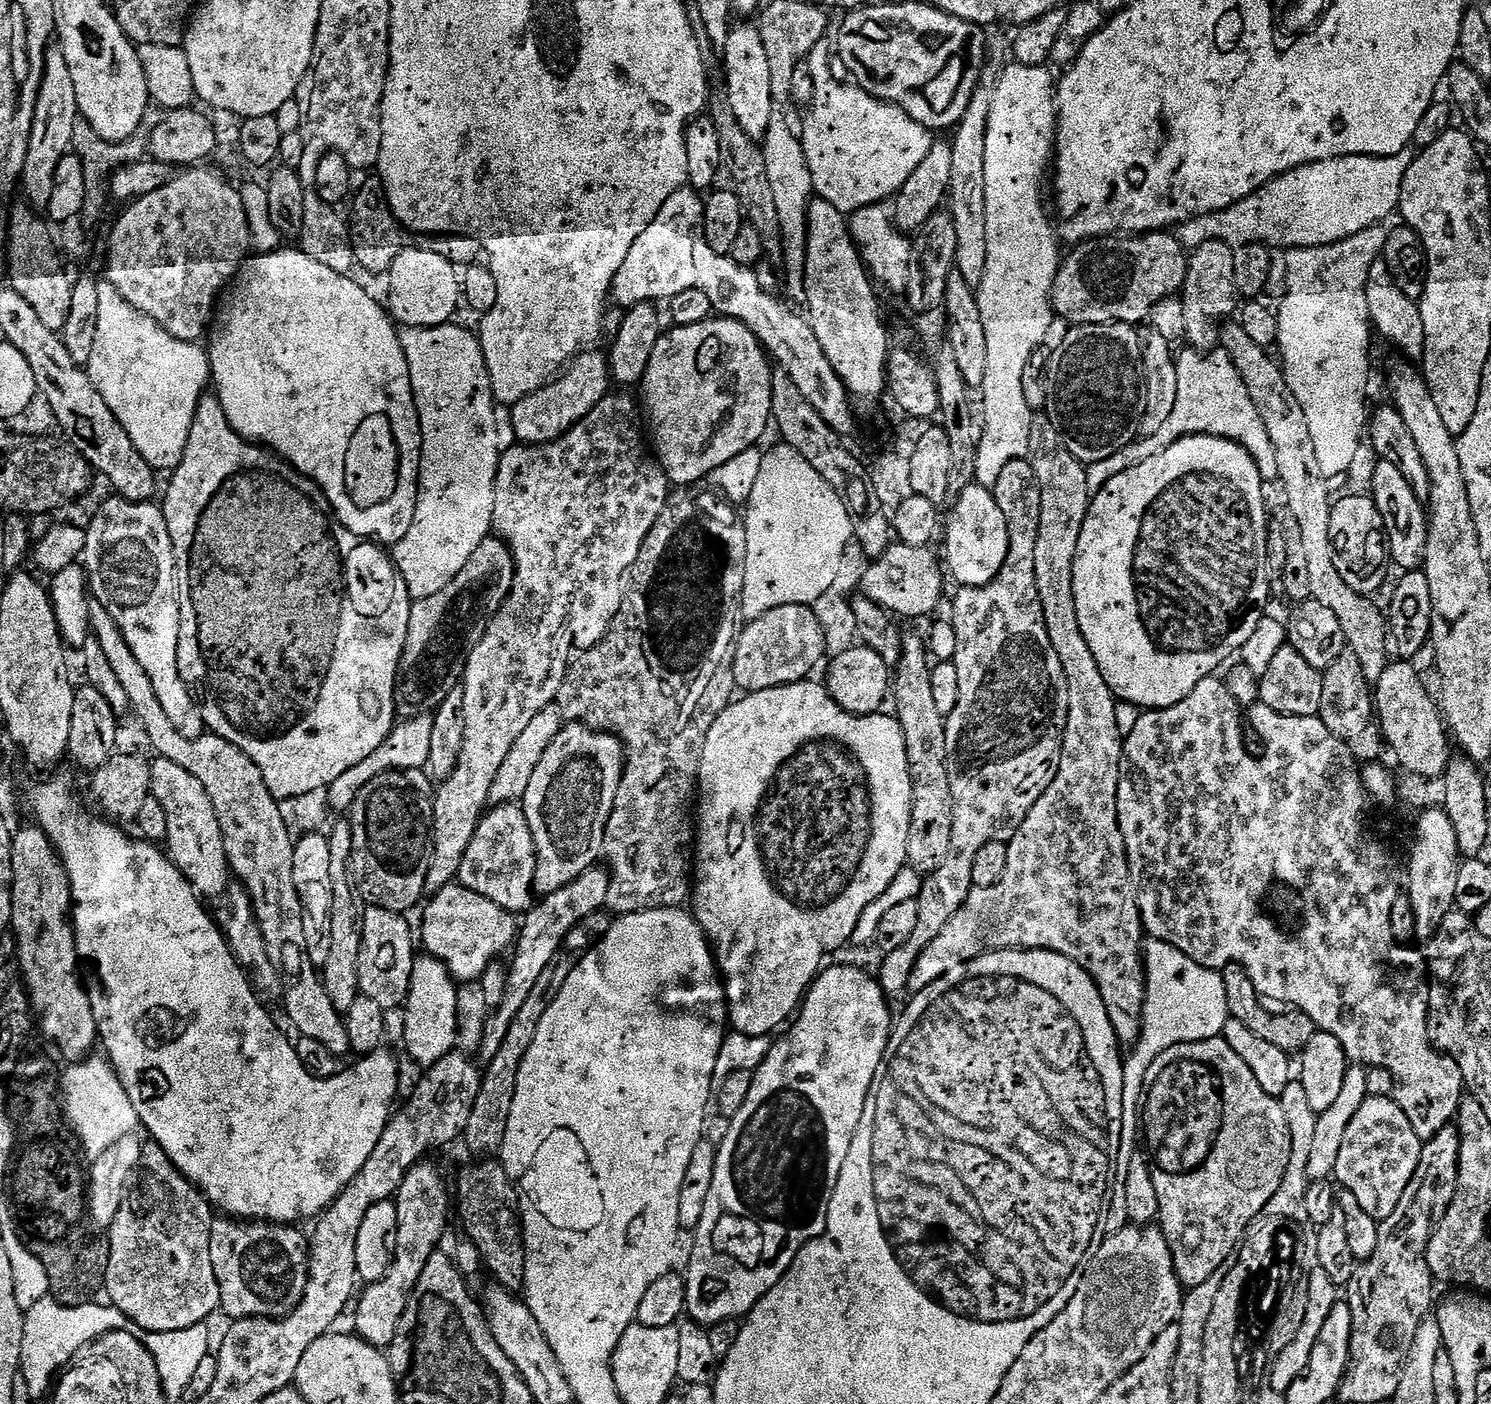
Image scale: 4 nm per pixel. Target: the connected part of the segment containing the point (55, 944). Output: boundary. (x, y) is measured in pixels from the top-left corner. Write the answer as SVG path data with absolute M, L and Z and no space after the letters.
M29 822L29 824L24 824L21 826L21 828L17 827L15 831L13 831L12 834L12 926L11 931L15 933L16 940L17 940L17 950L16 955L18 957L18 963L20 962L20 972L22 975L24 975L24 978L22 978L22 984L24 988L27 989L28 993L28 1001L31 1004L31 1010L34 1013L35 1019L38 1021L38 1028L41 1028L42 1031L44 1031L44 1036L48 1040L53 1040L54 1043L57 1044L58 1047L60 1047L60 1052L62 1055L65 1056L66 1061L68 1062L80 1062L85 1059L93 1051L91 1049L92 1047L97 1047L98 1044L98 1037L96 1034L96 1023L94 1022L94 1010L92 1009L92 1003L90 1002L90 998L88 997L88 989L86 987L85 981L82 979L82 972L80 976L80 968L82 969L82 961L80 956L76 952L76 934L72 926L72 917L70 915L72 911L72 887L70 886L70 882L68 881L68 875L66 874L66 870L64 869L64 863L60 861L60 857L56 855L56 849L52 847L52 843L48 841L48 836L40 827L38 827L35 823Z

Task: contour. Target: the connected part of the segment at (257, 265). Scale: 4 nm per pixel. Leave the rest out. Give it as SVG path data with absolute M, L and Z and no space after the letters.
M281 246L275 252L249 255L218 297L214 323L207 337L208 344L206 343L208 371L214 388L216 384L214 395L220 401L230 426L238 435L271 450L297 472L310 477L324 492L332 515L346 530L350 530L358 538L367 538L381 546L394 546L404 537L406 530L410 530L414 520L420 489L420 419L412 393L410 366L400 345L397 325L386 311L385 305L381 301L379 304L358 281L351 278L351 275L322 266L317 259L310 258L309 254L296 246Z

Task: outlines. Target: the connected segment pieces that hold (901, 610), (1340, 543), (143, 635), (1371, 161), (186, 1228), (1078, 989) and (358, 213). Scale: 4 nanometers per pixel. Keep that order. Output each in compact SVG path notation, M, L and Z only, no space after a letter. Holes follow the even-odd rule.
M899 542L889 543L884 555L869 563L872 565L861 578L859 591L869 596L879 608L897 617L930 615L940 600L939 592L944 588L944 578L946 580L941 561L936 561L932 551L931 547L915 548Z
M1371 495L1365 496L1344 496L1340 501L1335 501L1330 512L1330 521L1327 525L1329 537L1334 538L1334 571L1342 576L1346 586L1350 586L1355 592L1363 594L1371 593L1372 583L1376 580L1376 571L1386 562L1386 533L1385 523L1380 514L1379 506Z
M112 496L96 512L85 527L85 548L82 564L89 578L89 587L101 606L112 615L118 631L124 635L134 659L140 663L142 671L148 675L151 695L162 702L162 710L174 722L174 730L186 738L198 738L205 735L204 719L196 706L188 687L182 682L178 670L178 626L180 625L180 596L176 593L176 563L173 556L173 544L163 509L154 502L128 501Z
M1405 150L1393 156L1335 156L1330 160L1303 164L1281 176L1275 176L1244 200L1239 200L1226 209L1197 214L1183 221L1175 229L1174 235L1188 250L1197 248L1207 240L1225 240L1233 246L1259 242L1273 249L1280 248L1279 250L1334 244L1374 224L1387 221L1387 216L1399 209L1402 178L1414 159L1413 153L1410 153L1411 151Z
M154 1142L147 1145L146 1150L141 1154L139 1167L136 1168L134 1179L121 1202L121 1208L113 1220L111 1232L109 1233L109 1260L108 1268L105 1271L105 1290L107 1299L118 1306L122 1315L126 1316L137 1329L144 1328L145 1333L166 1332L186 1330L195 1324L205 1323L212 1311L220 1308L220 1291L218 1290L218 1280L214 1278L214 1266L210 1262L210 1230L214 1219L214 1209L208 1200L198 1191L195 1186L181 1174L170 1162L170 1158Z
M1003 948L994 952L992 964L996 967L996 972L1028 976L1028 980L1036 980L1036 984L1044 984L1044 988L1049 988L1052 992L1056 992L1056 996L1060 996L1058 1002L1062 1002L1062 1006L1080 1027L1080 1033L1084 1035L1086 1054L1094 1070L1098 1070L1098 1078L1104 1091L1104 1114L1108 1119L1106 1131L1112 1138L1122 1135L1124 1132L1124 1124L1120 1121L1124 1116L1124 1060L1120 1057L1122 1045L1110 1022L1106 1002L1102 1002L1102 994L1093 982L1092 976L1070 958L1041 948Z
M372 178L364 184L360 193L351 197L352 213L347 213L349 234L352 238L353 258L355 263L368 272L387 273L391 264L404 248L416 247L418 250L430 251L442 255L455 266L475 264L481 259L482 249L472 236L459 234L420 234L415 237L404 225L396 221L396 215L389 210L388 202L381 192L379 179ZM357 194L357 196L356 196Z

